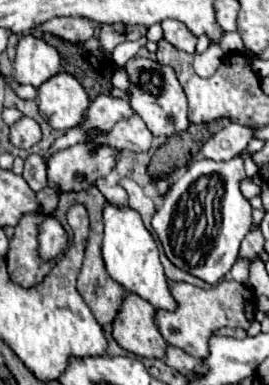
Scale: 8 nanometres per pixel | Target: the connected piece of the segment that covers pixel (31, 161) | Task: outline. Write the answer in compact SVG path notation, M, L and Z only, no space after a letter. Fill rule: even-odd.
M29 155L25 159L25 169L23 169L23 179L27 185L37 193L47 187L47 169L41 159L41 155Z

